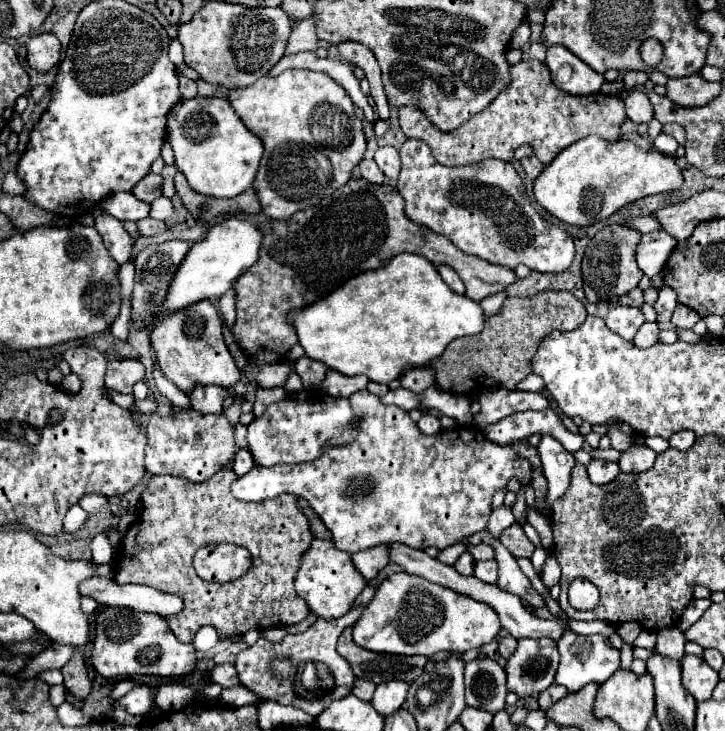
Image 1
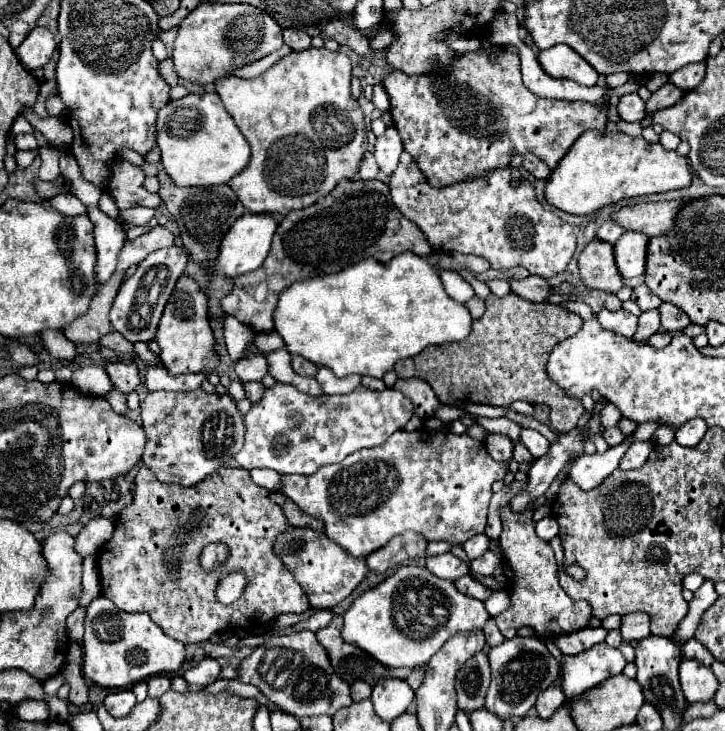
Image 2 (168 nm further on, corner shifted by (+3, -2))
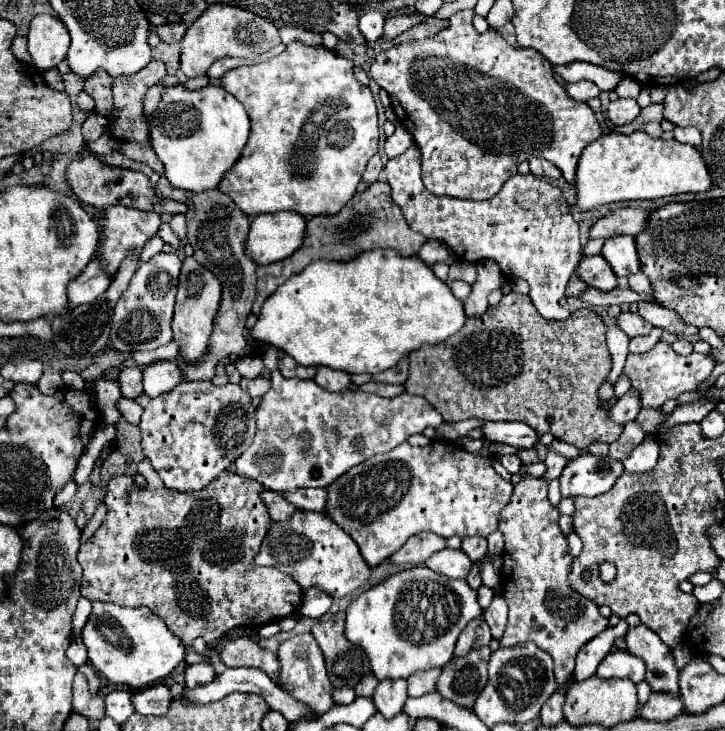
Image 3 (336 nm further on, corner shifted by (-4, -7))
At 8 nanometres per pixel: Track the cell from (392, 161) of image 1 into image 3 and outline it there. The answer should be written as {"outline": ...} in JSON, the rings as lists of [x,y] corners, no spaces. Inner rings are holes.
{"outline":[[[399,125],[399,127],[395,129],[395,133],[393,133],[391,137],[387,137],[387,141],[385,141],[385,153],[387,153],[387,157],[391,159],[391,157],[395,157],[395,155],[401,155],[411,143],[413,143],[413,139],[411,139],[409,131],[405,131],[405,129]]]}

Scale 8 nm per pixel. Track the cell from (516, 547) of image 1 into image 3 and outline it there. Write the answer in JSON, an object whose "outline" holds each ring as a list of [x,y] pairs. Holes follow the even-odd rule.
{"outline":[[[525,473],[515,485],[509,507],[501,511],[499,531],[505,539],[501,581],[505,583],[503,597],[509,605],[509,621],[501,647],[515,647],[533,641],[547,651],[555,663],[555,679],[559,691],[571,681],[577,651],[595,635],[609,627],[609,621],[599,613],[599,607],[577,595],[569,587],[569,567],[573,555],[569,553],[567,537],[559,529],[559,511],[547,499],[547,481]]]}

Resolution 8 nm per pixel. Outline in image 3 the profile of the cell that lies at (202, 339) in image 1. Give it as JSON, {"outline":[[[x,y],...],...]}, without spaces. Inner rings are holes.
{"outline":[[[193,255],[185,257],[179,275],[179,291],[177,291],[177,303],[173,315],[173,335],[175,335],[175,343],[179,345],[179,353],[187,361],[199,361],[205,355],[219,303],[221,303],[219,279],[211,275],[207,267],[201,267]]]}

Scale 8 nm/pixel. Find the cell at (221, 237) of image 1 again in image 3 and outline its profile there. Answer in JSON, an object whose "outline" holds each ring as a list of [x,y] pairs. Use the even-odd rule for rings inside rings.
{"outline":[[[289,211],[275,215],[257,215],[251,223],[247,251],[257,265],[269,265],[285,259],[297,247],[301,247],[305,237],[303,215],[295,215]]]}

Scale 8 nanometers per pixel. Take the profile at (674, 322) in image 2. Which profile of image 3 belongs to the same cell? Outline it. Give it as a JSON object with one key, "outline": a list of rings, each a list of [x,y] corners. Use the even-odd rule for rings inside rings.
{"outline":[[[639,303],[639,315],[641,315],[645,321],[653,323],[655,327],[665,329],[665,331],[669,331],[669,333],[675,333],[675,335],[679,335],[679,337],[689,337],[689,335],[699,333],[697,327],[683,323],[681,317],[679,317],[675,311],[669,311],[667,307],[661,307],[661,305]]]}

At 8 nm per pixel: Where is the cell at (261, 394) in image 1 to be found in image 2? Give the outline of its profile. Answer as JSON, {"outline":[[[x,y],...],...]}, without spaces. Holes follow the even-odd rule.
{"outline":[[[246,382],[244,390],[246,390],[246,398],[254,404],[254,402],[262,400],[262,394],[264,394],[266,388],[262,386],[262,382]]]}

